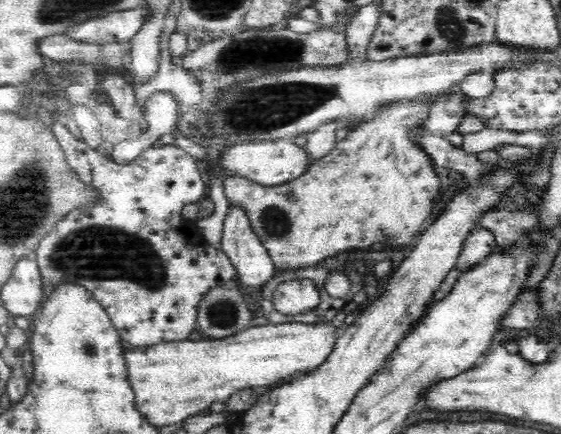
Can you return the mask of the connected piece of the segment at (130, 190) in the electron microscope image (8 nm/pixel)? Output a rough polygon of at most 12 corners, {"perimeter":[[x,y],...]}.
{"perimeter":[[55,122],[97,204],[33,252],[126,346],[181,341],[238,280],[181,222],[207,193],[183,148],[117,164]]}

